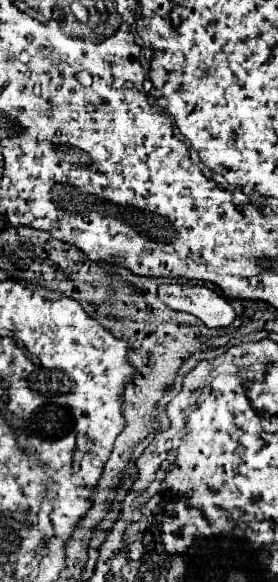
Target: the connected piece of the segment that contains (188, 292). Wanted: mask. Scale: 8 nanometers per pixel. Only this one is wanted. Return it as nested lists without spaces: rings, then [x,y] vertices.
[[[162,284],[158,288],[158,294],[160,300],[172,310],[194,314],[208,328],[230,326],[236,318],[236,310],[230,306],[230,300],[206,286]]]

